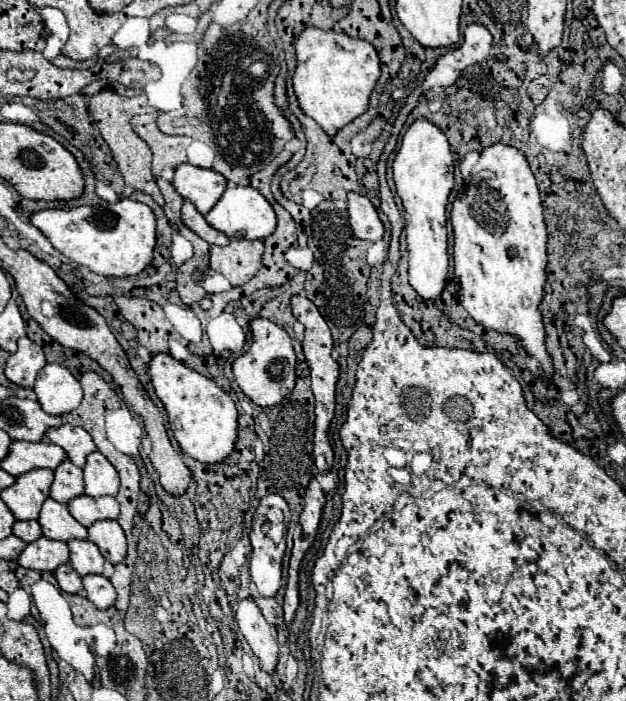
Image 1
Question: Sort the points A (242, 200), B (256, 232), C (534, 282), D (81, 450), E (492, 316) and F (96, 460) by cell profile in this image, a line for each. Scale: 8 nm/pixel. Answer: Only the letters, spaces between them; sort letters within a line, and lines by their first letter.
A B
C E
D
F

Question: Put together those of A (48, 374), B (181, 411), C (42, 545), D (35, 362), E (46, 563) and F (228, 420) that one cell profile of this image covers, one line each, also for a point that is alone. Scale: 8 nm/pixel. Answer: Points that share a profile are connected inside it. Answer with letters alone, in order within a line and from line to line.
A
B F
C E
D

